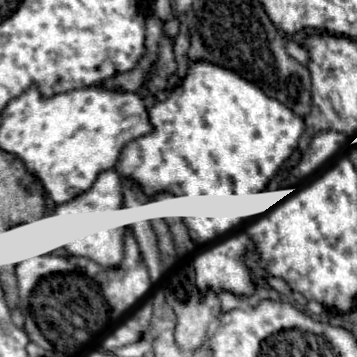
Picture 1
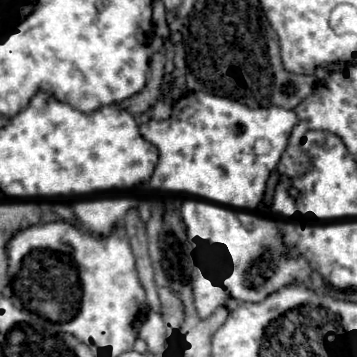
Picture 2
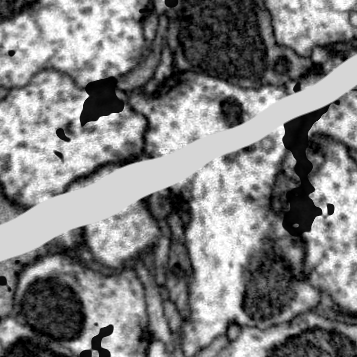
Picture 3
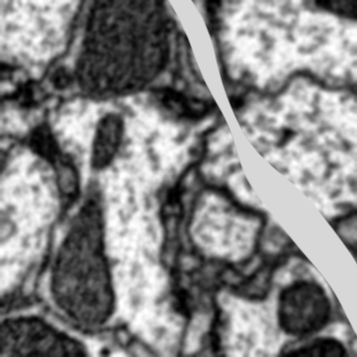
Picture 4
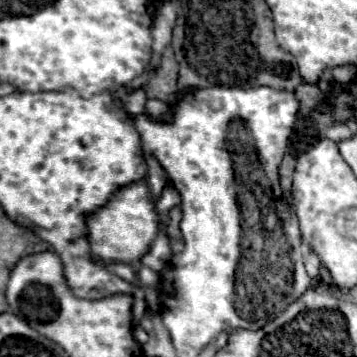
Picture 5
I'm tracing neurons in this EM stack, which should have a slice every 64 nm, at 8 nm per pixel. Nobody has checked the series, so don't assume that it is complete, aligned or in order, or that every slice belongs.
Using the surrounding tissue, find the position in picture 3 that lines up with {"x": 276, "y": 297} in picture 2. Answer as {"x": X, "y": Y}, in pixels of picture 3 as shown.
{"x": 284, "y": 323}

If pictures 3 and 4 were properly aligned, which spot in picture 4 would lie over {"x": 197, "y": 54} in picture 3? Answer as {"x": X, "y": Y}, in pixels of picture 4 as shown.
{"x": 147, "y": 66}

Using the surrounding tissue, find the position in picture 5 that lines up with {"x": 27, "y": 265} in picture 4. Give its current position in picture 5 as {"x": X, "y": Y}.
{"x": 319, "y": 260}

